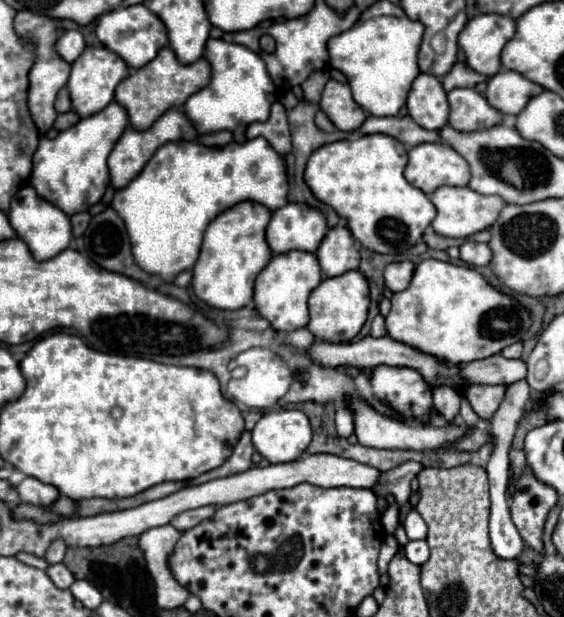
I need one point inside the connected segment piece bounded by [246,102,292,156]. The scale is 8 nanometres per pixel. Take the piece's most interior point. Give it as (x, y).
(275, 129)

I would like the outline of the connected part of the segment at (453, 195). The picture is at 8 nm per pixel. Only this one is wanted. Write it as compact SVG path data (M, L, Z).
M440 186L430 196L430 202L436 208L436 218L432 220L432 228L436 234L448 236L448 238L468 238L480 230L490 228L506 204L500 196L484 196L484 194L470 190L468 186L462 186L462 188Z

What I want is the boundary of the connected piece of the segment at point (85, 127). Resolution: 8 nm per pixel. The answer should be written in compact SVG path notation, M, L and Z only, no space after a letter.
M110 102L102 112L78 120L78 124L58 132L56 138L48 140L42 136L34 154L30 184L40 194L40 198L52 202L68 216L90 210L106 192L106 186L110 182L106 160L126 126L126 110L120 104Z

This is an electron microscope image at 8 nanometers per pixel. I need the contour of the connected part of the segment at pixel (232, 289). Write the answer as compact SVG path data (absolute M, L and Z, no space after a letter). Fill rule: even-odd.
M240 202L208 224L198 262L192 270L192 290L204 304L218 310L238 310L252 304L254 280L272 258L264 238L270 216L270 210L262 204Z

